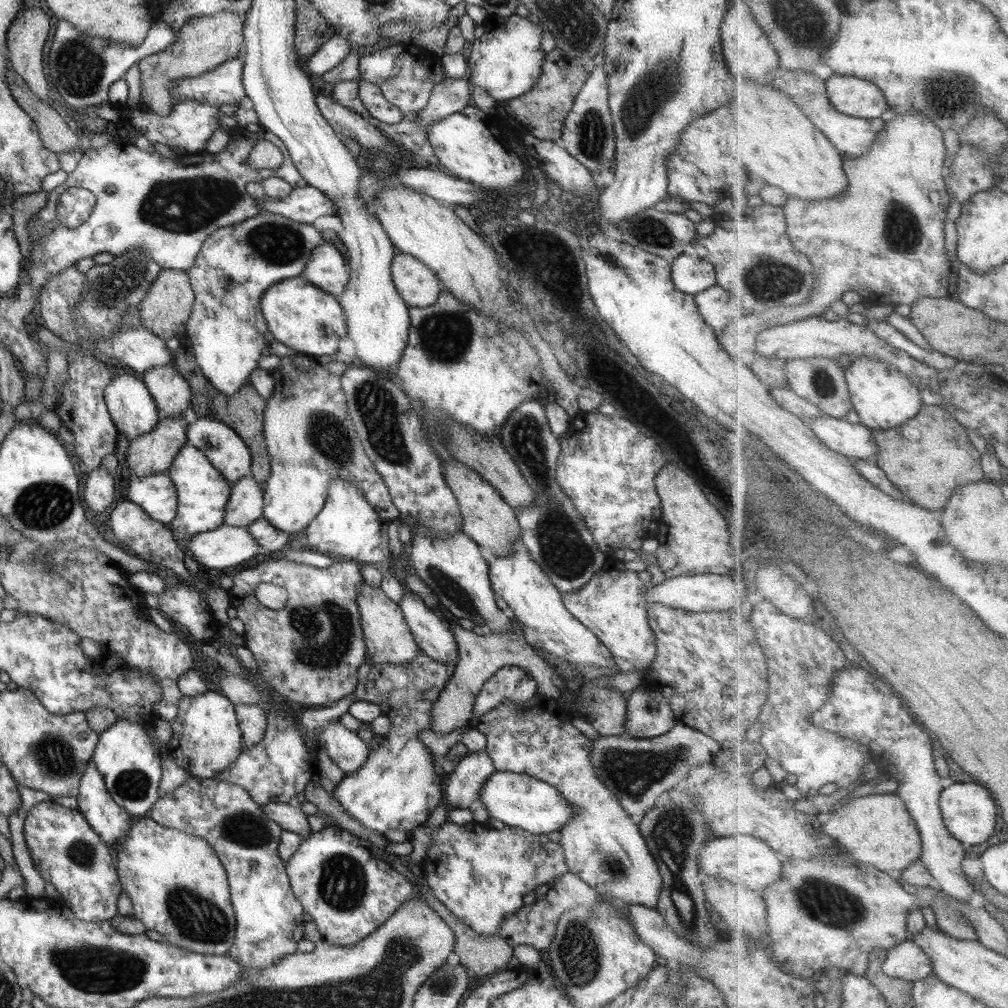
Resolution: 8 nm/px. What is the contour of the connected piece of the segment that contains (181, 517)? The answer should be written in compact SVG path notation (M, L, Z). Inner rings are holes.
M184 444L180 448L166 474L177 490L176 516L166 526L174 534L174 540L178 542L181 549L186 551L194 535L217 530L224 525L226 503L232 484L206 459L203 451L190 444Z

